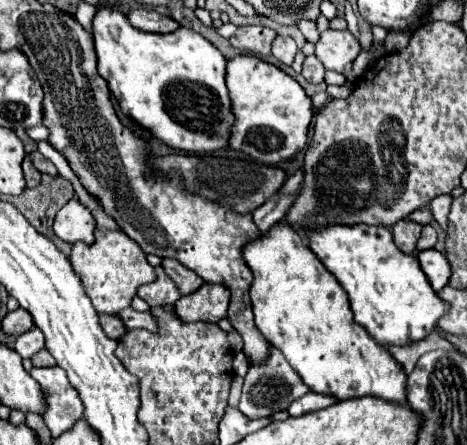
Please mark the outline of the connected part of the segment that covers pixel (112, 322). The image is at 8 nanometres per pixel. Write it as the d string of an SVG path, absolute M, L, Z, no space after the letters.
M100 314L100 326L104 328L104 332L108 332L106 336L118 340L120 336L126 334L126 328L124 328L124 322L118 318L118 316L108 316L108 314Z

